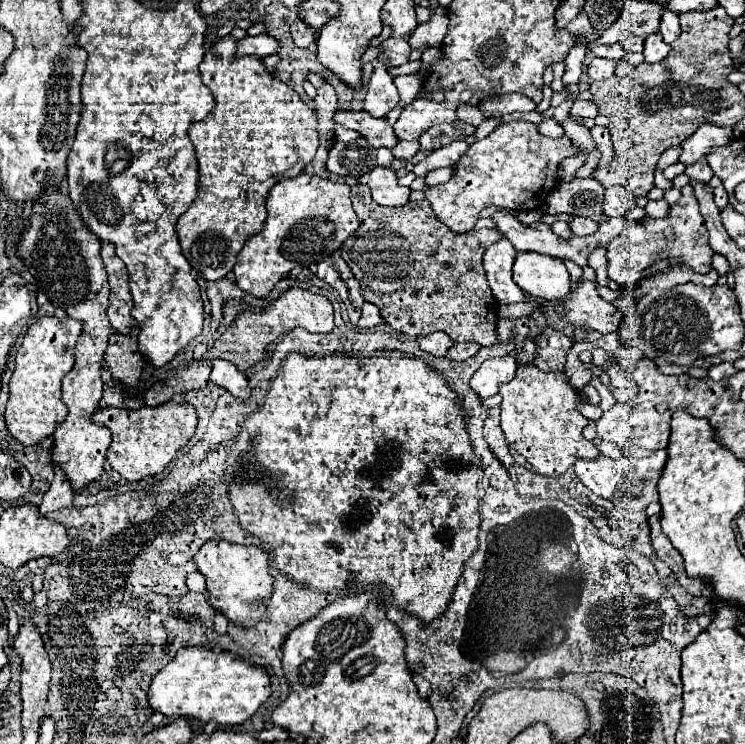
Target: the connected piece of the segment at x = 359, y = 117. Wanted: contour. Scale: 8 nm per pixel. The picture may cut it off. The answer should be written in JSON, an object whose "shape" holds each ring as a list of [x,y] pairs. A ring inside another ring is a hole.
{"shape":[[[335,110],[335,116],[333,116],[335,122],[347,126],[347,128],[357,128],[373,148],[389,148],[393,150],[395,144],[399,142],[399,138],[395,136],[395,130],[393,126],[385,120],[385,118],[373,118],[369,112],[365,110],[359,110],[359,112],[353,112],[353,110]]]}

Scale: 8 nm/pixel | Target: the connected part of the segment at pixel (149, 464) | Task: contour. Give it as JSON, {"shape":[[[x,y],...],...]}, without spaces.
{"shape":[[[167,402],[155,408],[139,408],[139,410],[107,406],[93,414],[93,422],[107,426],[113,434],[113,442],[133,442],[133,468],[129,468],[127,460],[121,470],[119,468],[113,470],[117,470],[121,476],[129,474],[129,478],[123,476],[127,482],[137,482],[167,468],[175,452],[191,440],[197,426],[197,412],[187,402]]]}

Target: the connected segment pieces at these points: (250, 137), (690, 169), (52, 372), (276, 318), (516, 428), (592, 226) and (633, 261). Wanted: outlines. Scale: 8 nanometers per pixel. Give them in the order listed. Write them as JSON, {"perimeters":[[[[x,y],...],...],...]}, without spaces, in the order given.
{"perimeters":[[[[221,38],[215,46],[211,46],[199,70],[203,84],[215,96],[215,108],[205,120],[193,124],[189,130],[189,138],[195,146],[199,162],[199,188],[189,210],[177,220],[177,234],[189,264],[205,280],[221,280],[233,270],[245,240],[251,234],[263,230],[267,218],[265,198],[271,188],[279,180],[299,176],[299,172],[303,172],[305,166],[313,160],[317,152],[317,118],[295,90],[265,70],[261,58],[235,58],[233,38]]],[[[699,160],[697,164],[691,164],[691,166],[687,166],[685,174],[687,174],[691,180],[705,182],[705,184],[707,184],[707,182],[713,178],[713,170],[707,166],[707,162],[705,162],[705,160]]],[[[39,318],[25,334],[15,356],[15,372],[9,382],[9,402],[5,422],[9,434],[25,446],[39,444],[53,434],[55,426],[67,416],[61,402],[61,380],[73,366],[73,348],[82,332],[82,322],[73,318]]],[[[289,288],[287,292],[283,292],[275,300],[275,304],[269,306],[269,310],[265,310],[261,314],[241,312],[235,318],[235,322],[221,334],[221,338],[215,342],[215,346],[211,350],[219,352],[217,358],[225,358],[225,360],[233,362],[237,366],[237,370],[245,372],[261,360],[267,344],[271,344],[281,334],[285,334],[285,332],[289,332],[297,326],[301,326],[309,332],[321,332],[321,334],[333,332],[335,324],[333,324],[333,306],[331,306],[331,302],[325,296],[317,296],[317,294],[311,294],[311,292],[301,290],[301,288]]],[[[517,364],[517,374],[509,384],[499,386],[499,394],[503,396],[501,402],[501,430],[505,432],[505,440],[509,442],[509,448],[513,448],[517,454],[525,458],[529,466],[533,466],[535,472],[543,476],[561,476],[567,472],[569,466],[573,466],[577,460],[595,460],[601,456],[599,448],[585,440],[583,428],[587,426],[587,418],[583,418],[575,408],[575,394],[567,382],[567,376],[563,372],[541,372],[533,364]]],[[[573,216],[569,220],[569,228],[575,236],[587,236],[587,234],[593,234],[597,230],[597,222],[593,222],[591,218],[579,218],[579,216]]],[[[681,196],[671,206],[669,216],[665,218],[629,221],[627,228],[619,236],[615,236],[605,248],[607,248],[607,276],[615,280],[623,290],[631,290],[639,280],[679,264],[687,264],[695,272],[709,272],[713,256],[713,250],[709,246],[709,234],[695,196]]]]}

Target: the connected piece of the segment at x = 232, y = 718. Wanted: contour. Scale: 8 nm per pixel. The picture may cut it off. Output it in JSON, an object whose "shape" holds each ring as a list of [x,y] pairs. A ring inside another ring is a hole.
{"shape":[[[189,646],[163,666],[149,684],[149,706],[167,718],[189,718],[217,722],[219,728],[231,728],[251,718],[257,708],[271,696],[271,682],[261,666],[249,664],[231,652],[213,654],[211,650]]]}

